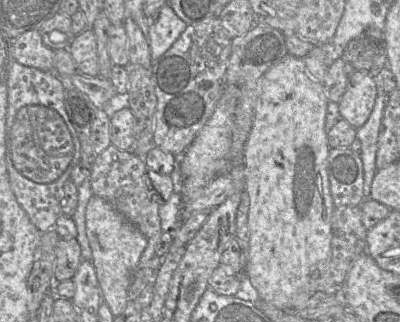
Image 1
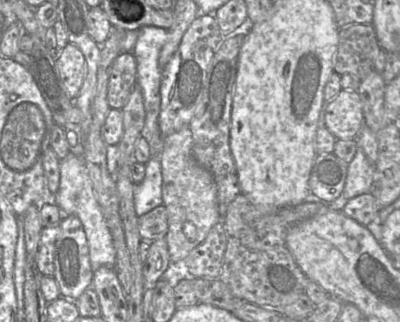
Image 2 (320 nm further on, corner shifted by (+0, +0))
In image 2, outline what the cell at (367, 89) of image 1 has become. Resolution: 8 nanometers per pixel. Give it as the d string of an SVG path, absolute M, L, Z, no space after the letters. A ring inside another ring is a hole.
M342 89L327 103L325 127L337 140L355 139L363 125L362 101L357 91Z

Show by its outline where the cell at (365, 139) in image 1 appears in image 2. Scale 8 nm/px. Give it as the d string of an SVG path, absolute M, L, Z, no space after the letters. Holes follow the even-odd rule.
M358 147L348 164L346 182L341 196L349 200L370 192L374 186L375 166L367 159L362 148Z

